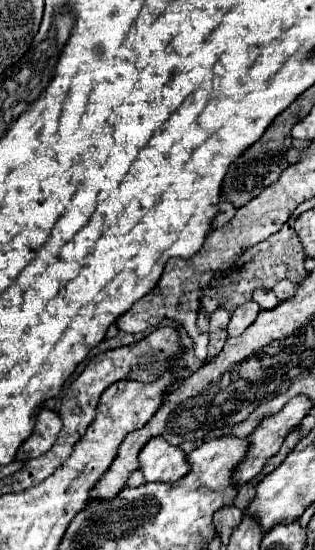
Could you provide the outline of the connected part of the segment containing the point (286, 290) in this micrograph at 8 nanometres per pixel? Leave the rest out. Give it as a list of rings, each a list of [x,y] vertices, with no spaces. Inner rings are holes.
[[[281,281],[281,283],[277,283],[277,287],[273,289],[275,291],[275,295],[281,299],[281,301],[285,301],[285,299],[291,299],[293,295],[295,295],[295,291],[297,291],[297,283],[293,283],[293,281]]]

